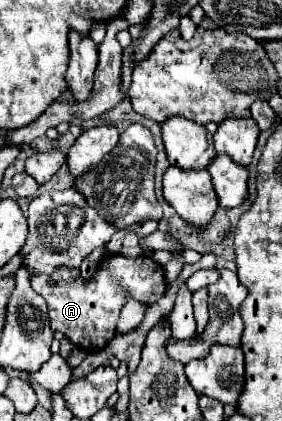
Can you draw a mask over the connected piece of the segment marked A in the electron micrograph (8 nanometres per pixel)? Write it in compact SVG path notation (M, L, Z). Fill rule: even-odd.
M120 254L106 256L100 270L96 270L94 276L88 280L82 278L80 270L68 270L60 266L60 270L54 270L52 276L32 274L30 284L40 296L44 296L48 304L52 330L62 332L70 342L86 352L102 348L106 340L114 338L114 326L128 296L148 306L158 300L158 294L166 292L164 268L160 264L156 264L148 256L124 258ZM50 280L54 280L56 286L50 286Z

